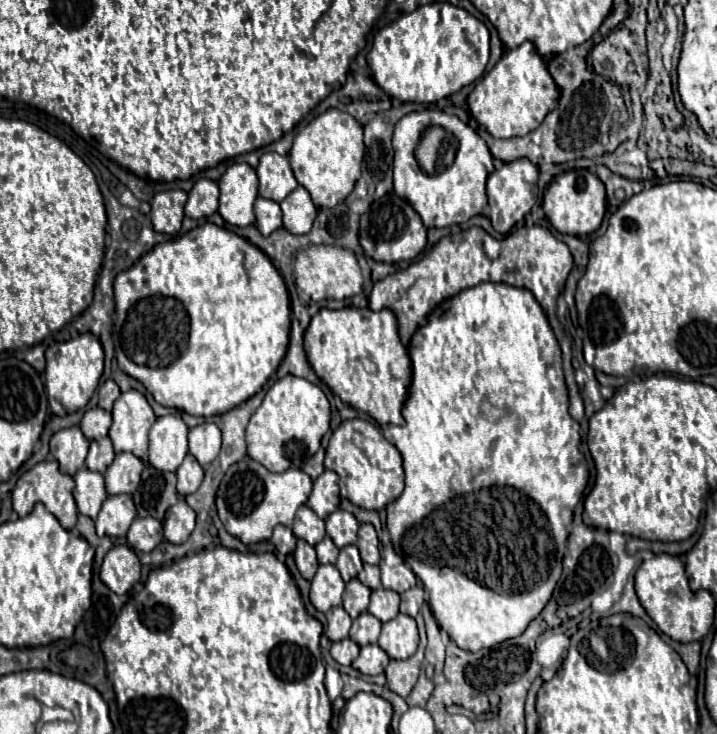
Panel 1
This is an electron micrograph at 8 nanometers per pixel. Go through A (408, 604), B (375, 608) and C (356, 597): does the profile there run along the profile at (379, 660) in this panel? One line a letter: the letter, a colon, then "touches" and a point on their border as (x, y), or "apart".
A: apart
B: apart
C: apart

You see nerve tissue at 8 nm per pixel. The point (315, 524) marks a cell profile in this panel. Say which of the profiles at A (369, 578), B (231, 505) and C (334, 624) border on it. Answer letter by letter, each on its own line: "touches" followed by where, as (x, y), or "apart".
A: apart
B: touches (295, 513)
C: apart

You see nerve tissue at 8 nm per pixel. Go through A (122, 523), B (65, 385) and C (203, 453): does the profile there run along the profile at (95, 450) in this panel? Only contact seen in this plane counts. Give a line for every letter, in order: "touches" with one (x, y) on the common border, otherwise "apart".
A: apart
B: apart
C: apart

